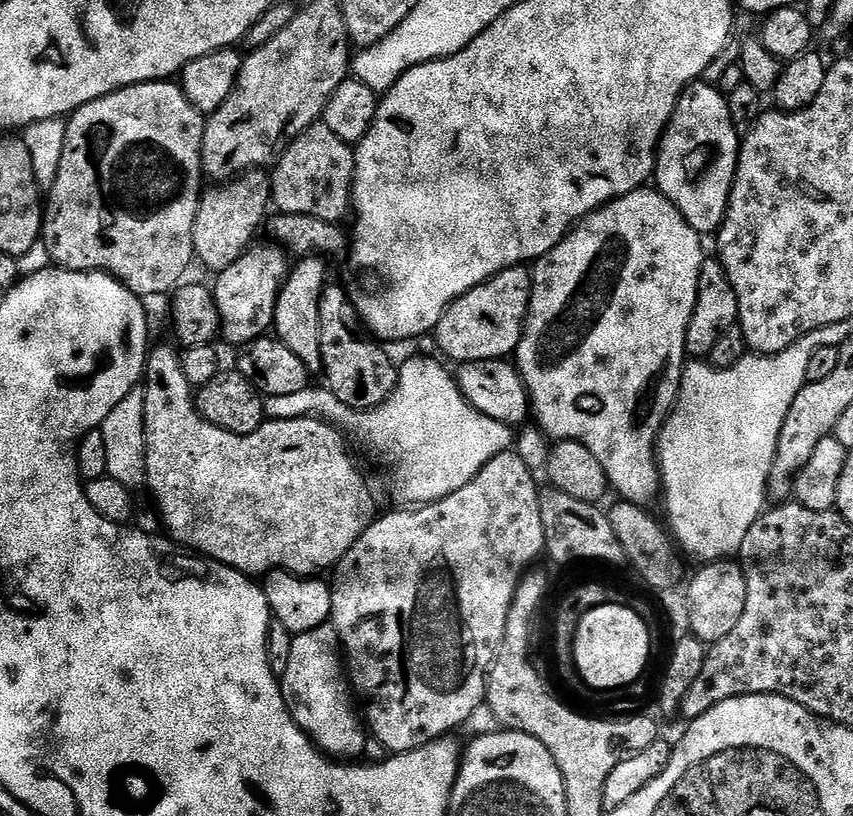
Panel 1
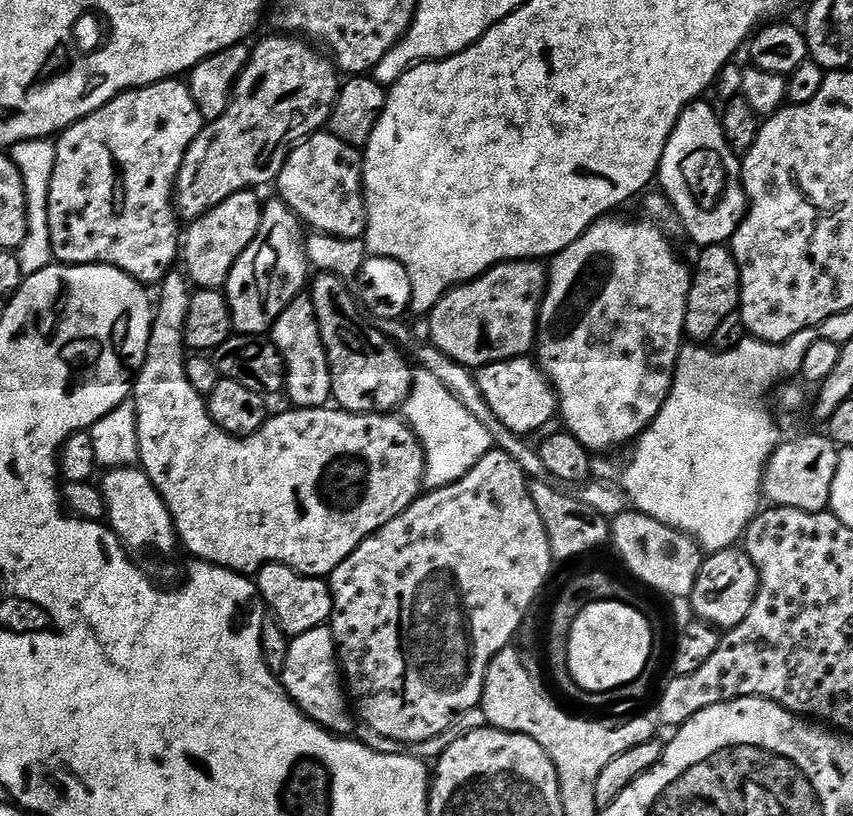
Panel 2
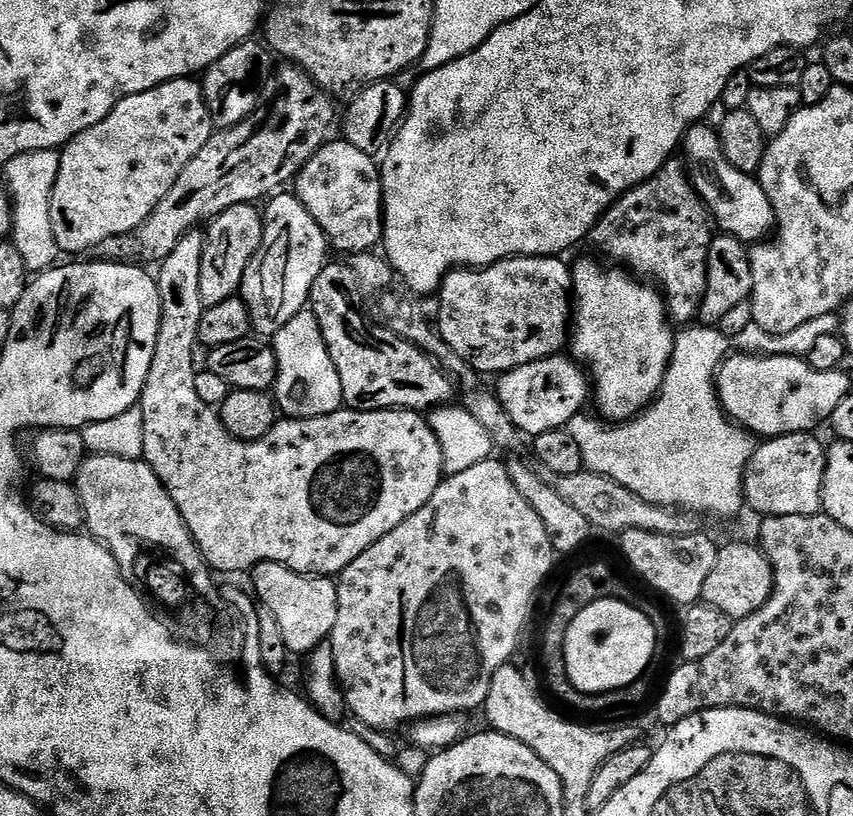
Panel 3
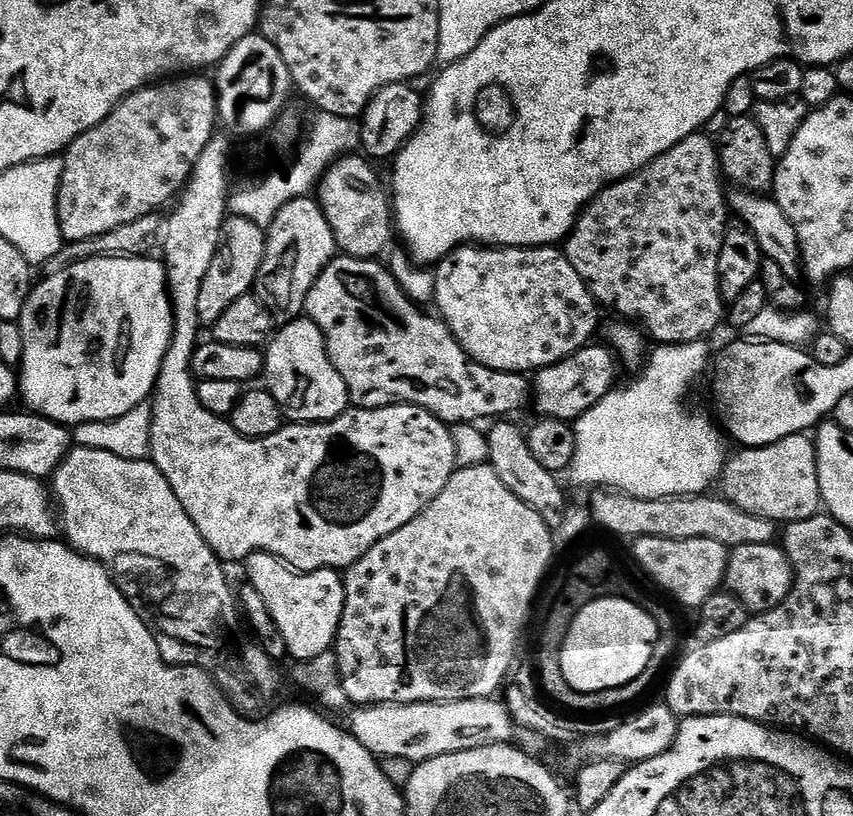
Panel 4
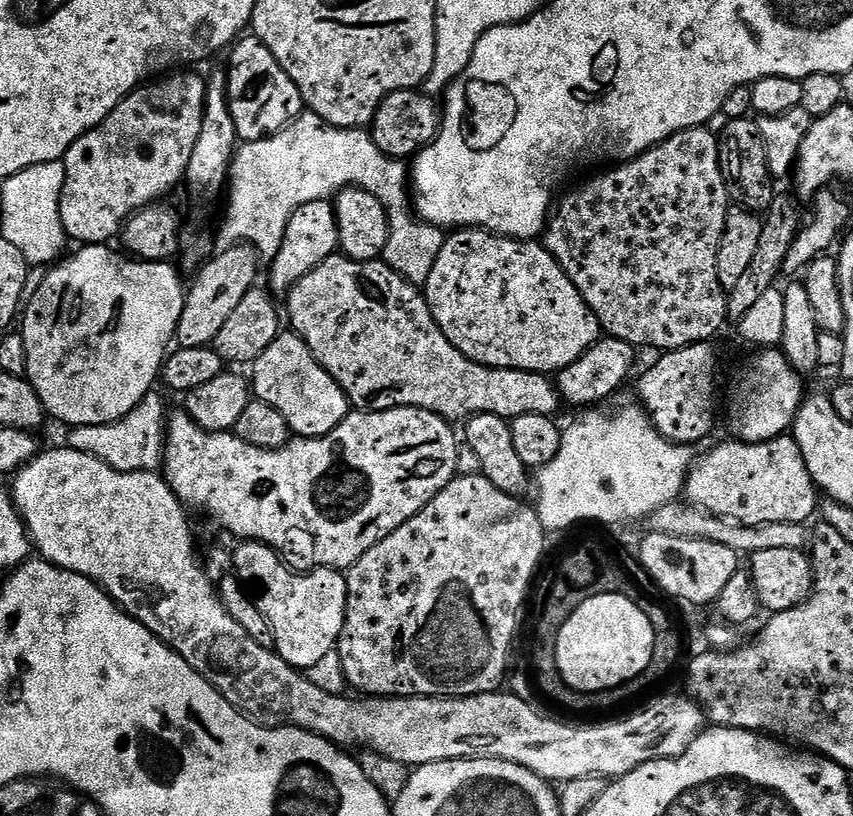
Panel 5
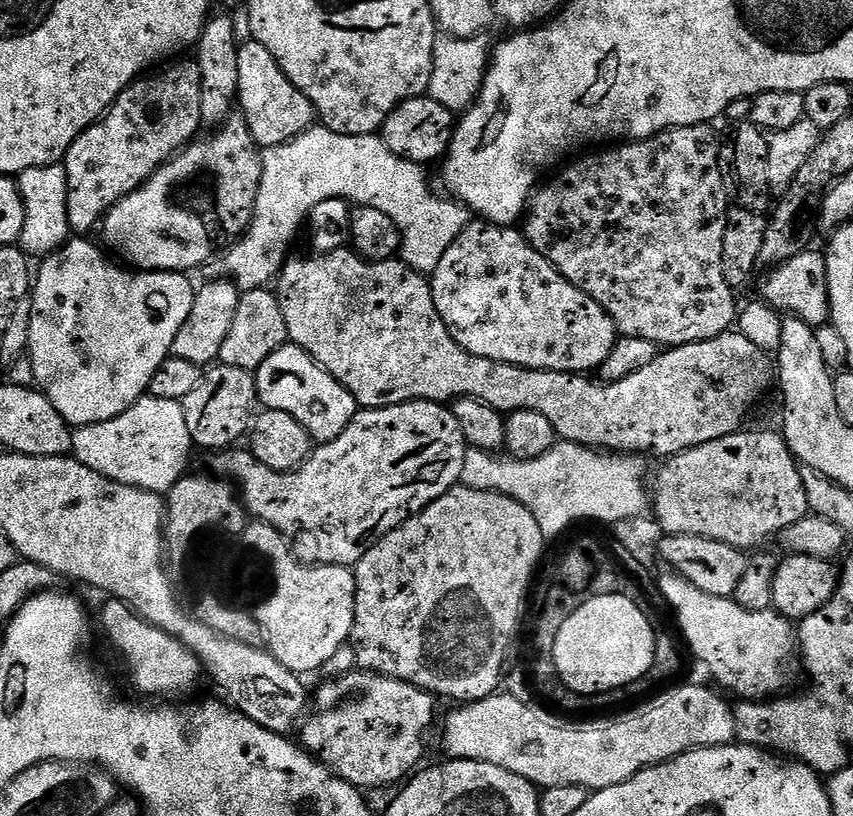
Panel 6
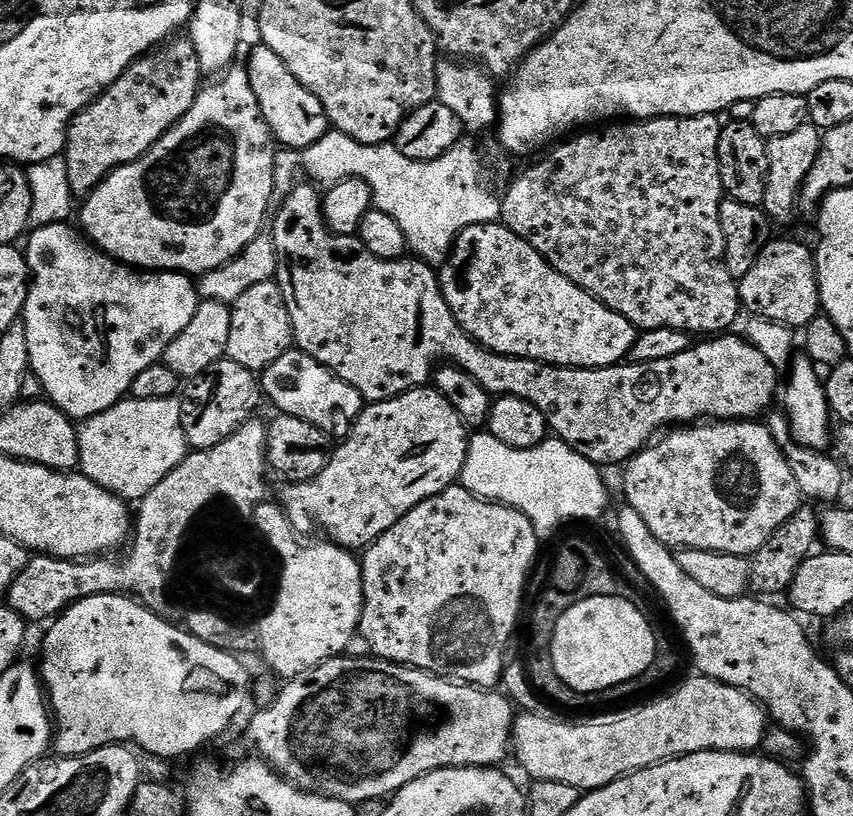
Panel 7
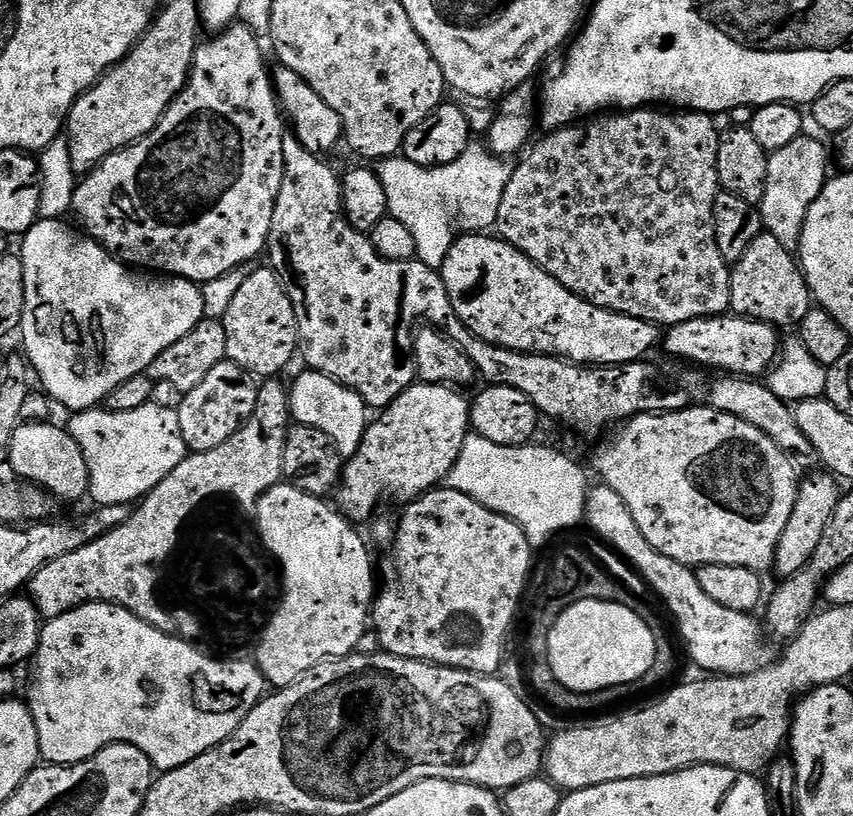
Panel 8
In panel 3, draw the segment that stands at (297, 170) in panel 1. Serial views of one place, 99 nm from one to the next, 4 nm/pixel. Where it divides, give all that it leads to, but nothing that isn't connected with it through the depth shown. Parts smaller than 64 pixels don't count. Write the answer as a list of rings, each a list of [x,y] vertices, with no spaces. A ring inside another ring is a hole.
[[[342,138],[329,139],[318,149],[294,177],[294,195],[310,210],[314,222],[322,226],[329,245],[349,257],[371,252],[384,239],[384,187],[380,181],[381,165],[370,154],[362,154],[358,146],[350,146]]]

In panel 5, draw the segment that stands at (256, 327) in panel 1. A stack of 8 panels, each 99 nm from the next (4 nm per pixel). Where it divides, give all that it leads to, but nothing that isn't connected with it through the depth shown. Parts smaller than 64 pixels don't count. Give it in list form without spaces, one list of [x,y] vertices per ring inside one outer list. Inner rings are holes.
[[[328,200],[306,202],[306,206],[298,206],[298,210],[294,210],[294,214],[286,226],[286,238],[282,242],[282,248],[270,261],[270,268],[272,268],[271,295],[276,298],[287,297],[293,286],[310,270],[317,268],[326,258],[337,255],[339,246],[340,235],[338,234],[336,210]]]

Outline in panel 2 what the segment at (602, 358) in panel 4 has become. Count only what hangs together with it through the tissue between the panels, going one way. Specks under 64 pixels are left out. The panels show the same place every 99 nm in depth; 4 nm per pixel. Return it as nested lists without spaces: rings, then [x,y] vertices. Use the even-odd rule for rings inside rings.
[[[519,356],[513,360],[494,362],[475,369],[474,375],[490,410],[494,410],[498,422],[502,422],[506,430],[528,438],[531,432],[543,433],[549,427],[547,424],[557,419],[556,387],[535,359]]]

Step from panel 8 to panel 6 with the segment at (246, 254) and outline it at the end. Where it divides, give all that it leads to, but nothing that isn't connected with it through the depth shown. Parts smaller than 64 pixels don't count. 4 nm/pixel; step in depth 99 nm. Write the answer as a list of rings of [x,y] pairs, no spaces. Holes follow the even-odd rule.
[[[233,114],[215,129],[213,136],[197,138],[167,160],[145,184],[108,210],[102,221],[104,240],[125,265],[142,272],[191,273],[217,255],[233,238],[244,235],[252,221],[254,202],[262,178],[262,149],[252,137],[243,115]]]

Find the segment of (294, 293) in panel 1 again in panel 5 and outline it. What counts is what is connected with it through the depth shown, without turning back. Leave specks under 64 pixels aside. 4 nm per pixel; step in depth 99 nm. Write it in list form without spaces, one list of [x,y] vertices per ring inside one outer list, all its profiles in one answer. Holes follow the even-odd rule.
[[[291,330],[281,331],[280,335],[266,346],[266,350],[254,362],[256,373],[250,376],[250,388],[255,399],[266,402],[286,418],[289,429],[297,437],[325,436],[343,422],[350,411],[344,392],[330,378],[330,374],[310,354],[310,346],[301,336]]]

